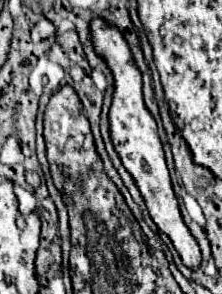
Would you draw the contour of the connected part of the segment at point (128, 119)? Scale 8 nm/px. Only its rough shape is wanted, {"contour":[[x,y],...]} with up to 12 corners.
{"contour":[[90,22],[114,76],[110,140],[152,222],[190,270],[200,246],[180,214],[142,72],[124,34]]}

